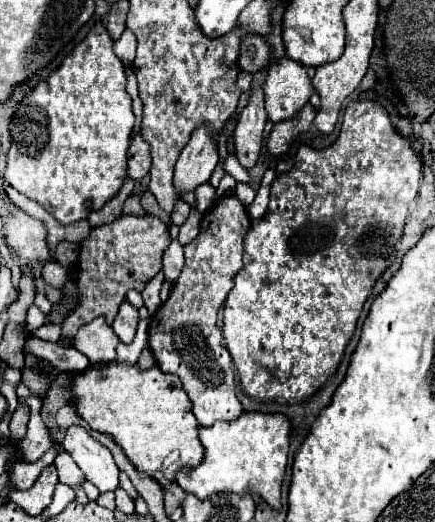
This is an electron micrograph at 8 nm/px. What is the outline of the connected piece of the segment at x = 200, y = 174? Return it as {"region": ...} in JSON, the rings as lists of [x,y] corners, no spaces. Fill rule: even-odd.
{"region":[[[205,126],[197,128],[175,164],[173,186],[177,196],[181,198],[185,192],[195,190],[199,184],[205,184],[211,178],[217,162],[217,138],[211,136]]]}

